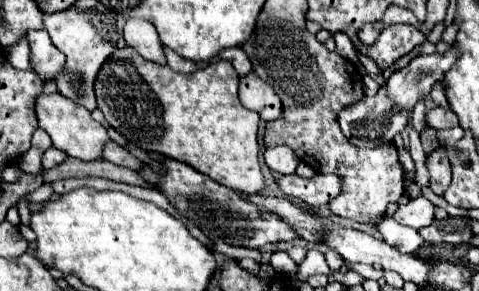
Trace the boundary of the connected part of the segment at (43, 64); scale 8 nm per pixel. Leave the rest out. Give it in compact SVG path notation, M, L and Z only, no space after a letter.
M41 28L41 30L29 30L27 40L29 40L33 64L37 68L37 74L41 76L41 80L55 78L55 74L59 74L63 70L65 56L53 46L51 36L45 32L45 28Z

